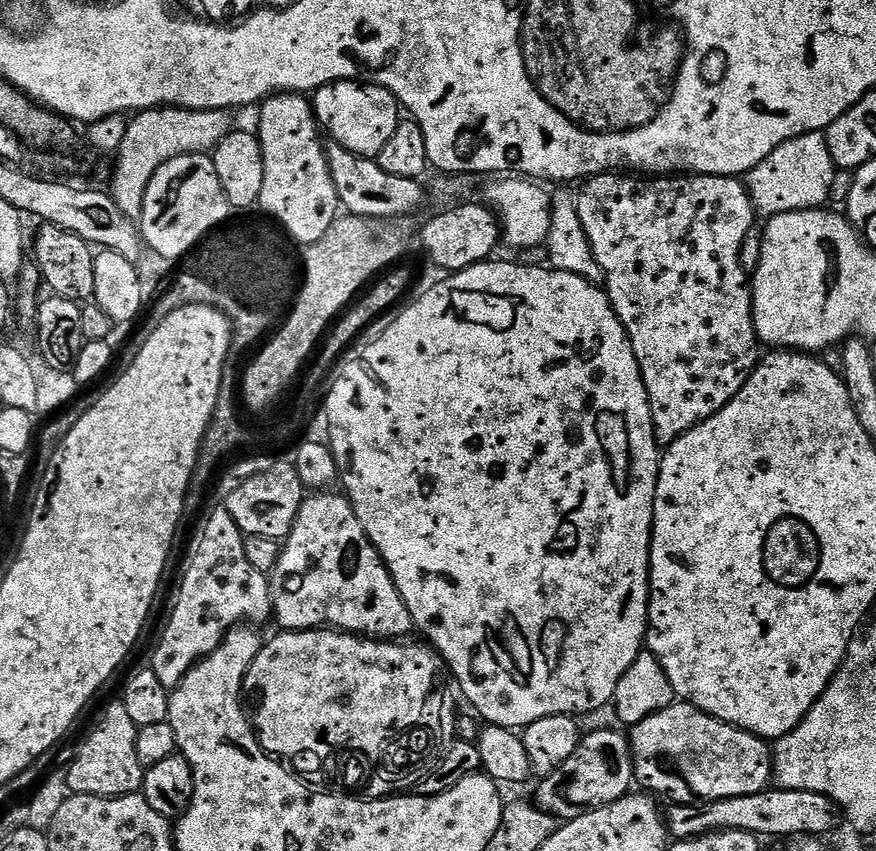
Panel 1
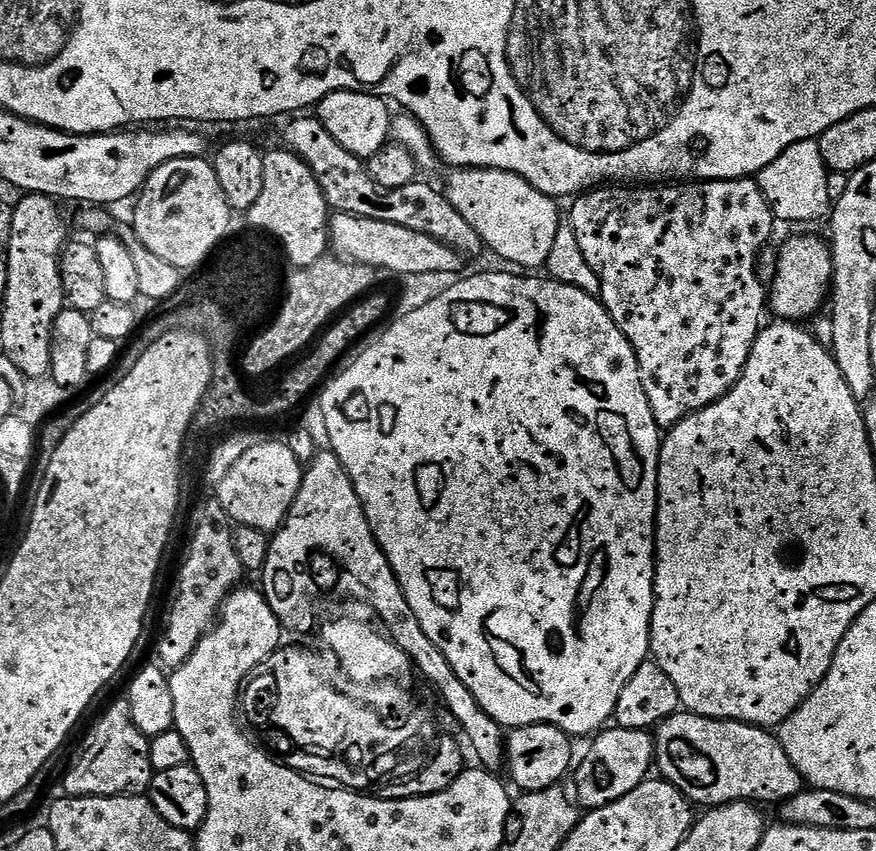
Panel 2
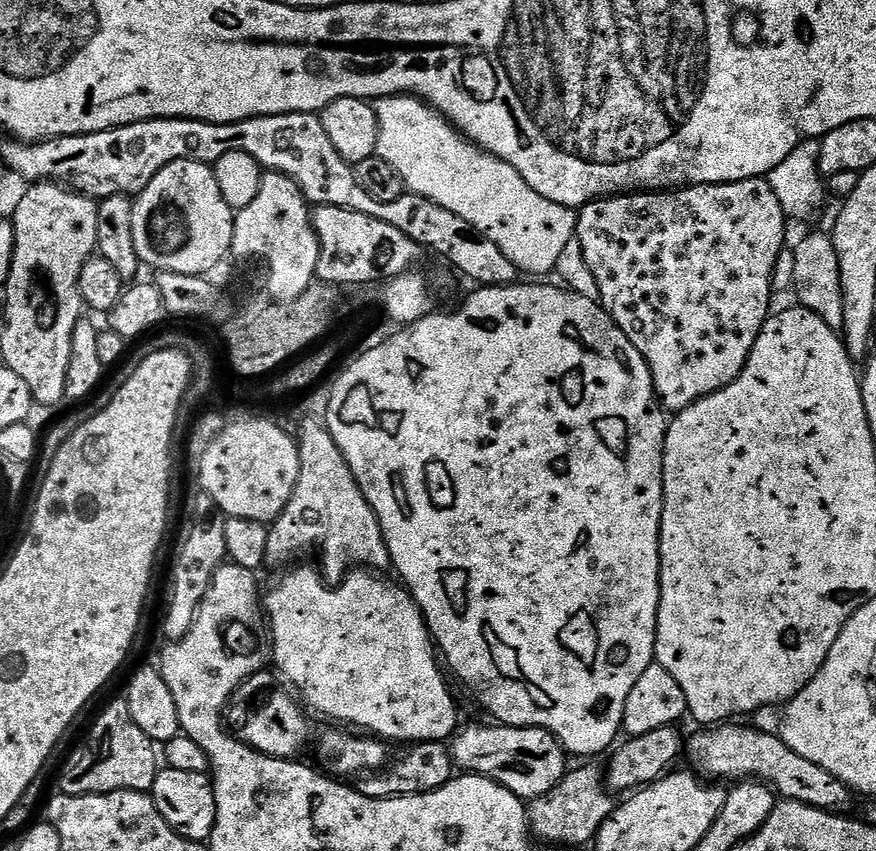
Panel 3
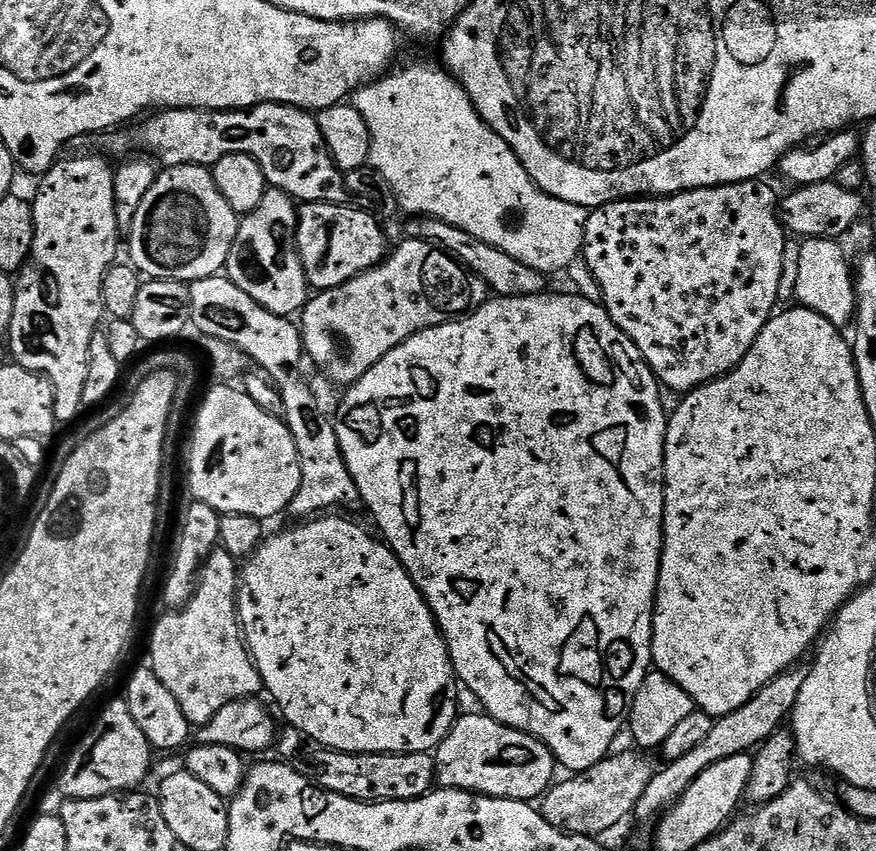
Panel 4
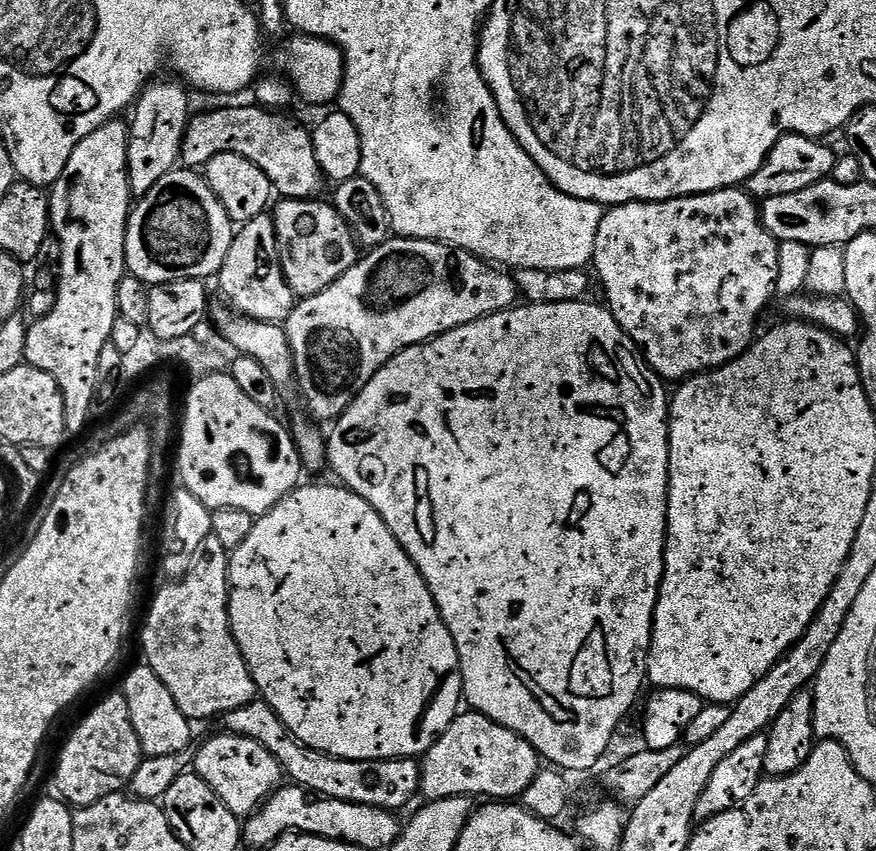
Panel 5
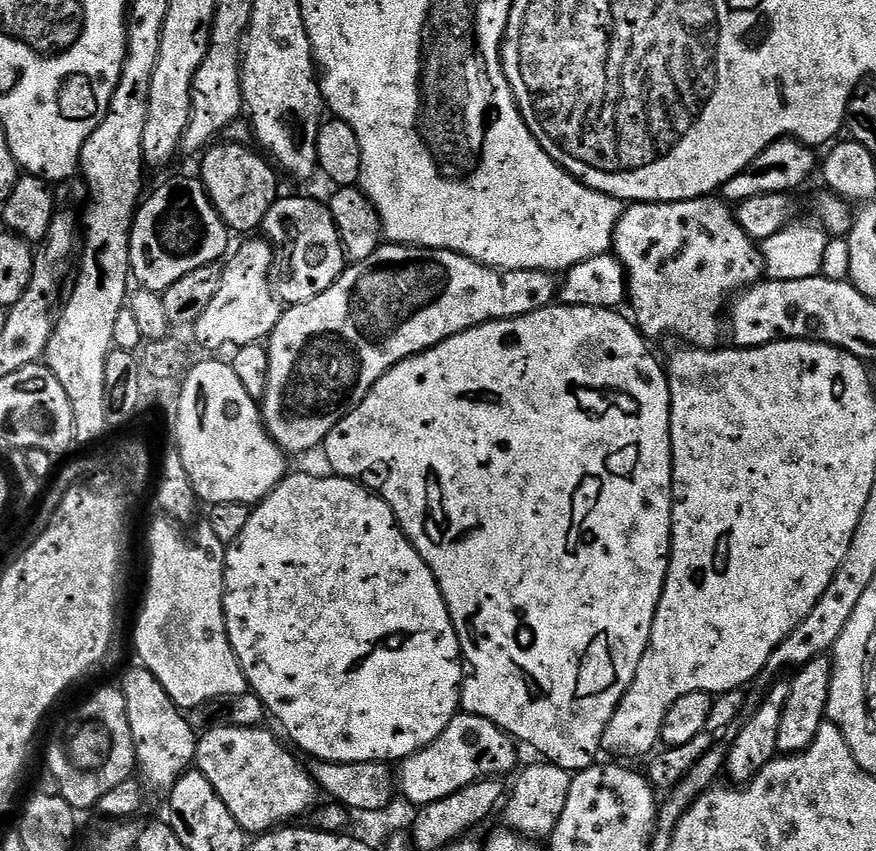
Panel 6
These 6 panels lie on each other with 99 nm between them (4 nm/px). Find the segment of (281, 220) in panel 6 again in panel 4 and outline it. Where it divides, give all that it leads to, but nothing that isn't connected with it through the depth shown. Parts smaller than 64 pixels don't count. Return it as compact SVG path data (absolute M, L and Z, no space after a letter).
M348 204L299 205L296 214L296 249L313 289L338 289L356 276L377 268L390 251L380 224L368 212Z

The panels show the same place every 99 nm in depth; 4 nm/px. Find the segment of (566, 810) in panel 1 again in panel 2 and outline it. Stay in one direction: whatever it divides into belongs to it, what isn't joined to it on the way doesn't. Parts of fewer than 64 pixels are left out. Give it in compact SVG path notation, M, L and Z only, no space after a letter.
M610 726L598 732L590 743L582 764L574 770L574 794L581 809L592 811L624 797L649 777L649 770L655 765L655 737L647 729L640 731Z

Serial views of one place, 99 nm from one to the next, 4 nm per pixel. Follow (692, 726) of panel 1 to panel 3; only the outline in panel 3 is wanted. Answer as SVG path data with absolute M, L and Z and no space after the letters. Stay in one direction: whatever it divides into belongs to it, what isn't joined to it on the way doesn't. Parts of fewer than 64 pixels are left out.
M728 722L715 730L700 730L697 736L687 737L686 756L688 754L688 760L692 763L690 768L695 775L708 782L759 780L767 784L777 797L822 808L825 812L848 810L844 808L851 806L854 799L852 789L847 788L838 778L834 778L834 774L830 774L828 770L822 770L822 766L814 766L814 762L802 758L802 754L794 754L794 750L790 750L790 746L786 746L786 742L782 742L779 735L772 733L771 736L768 732L759 732L756 728L739 728L738 725L739 723L736 722Z

